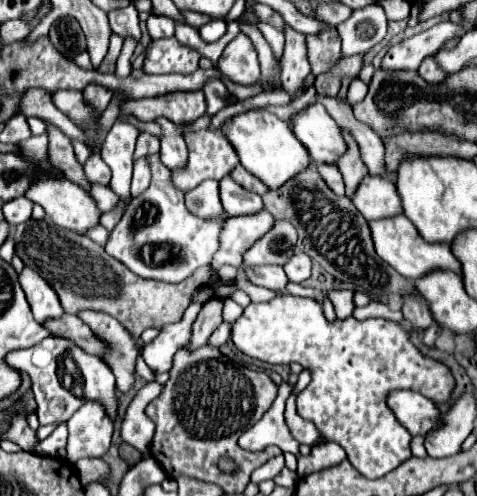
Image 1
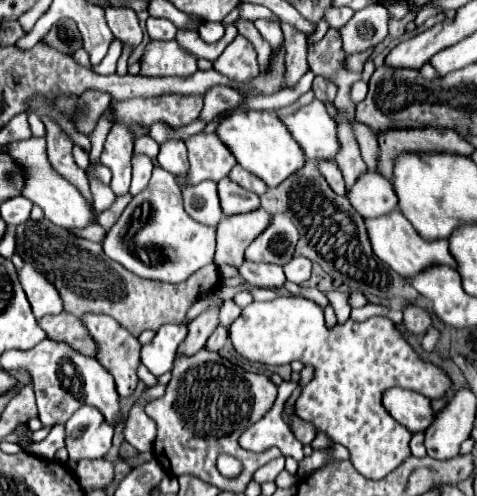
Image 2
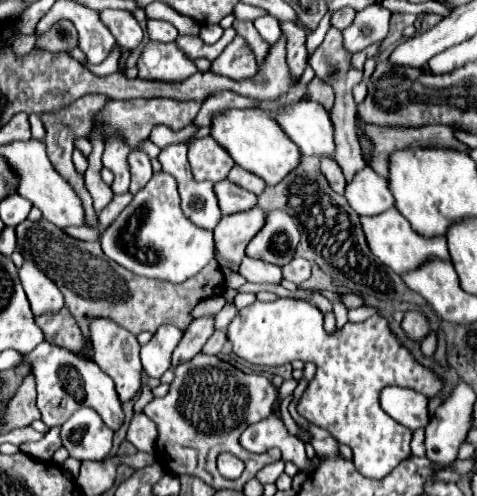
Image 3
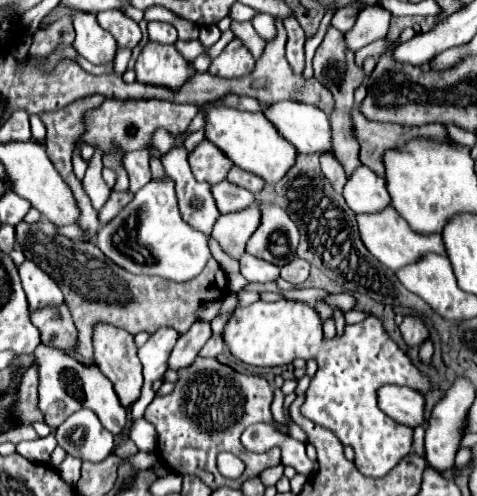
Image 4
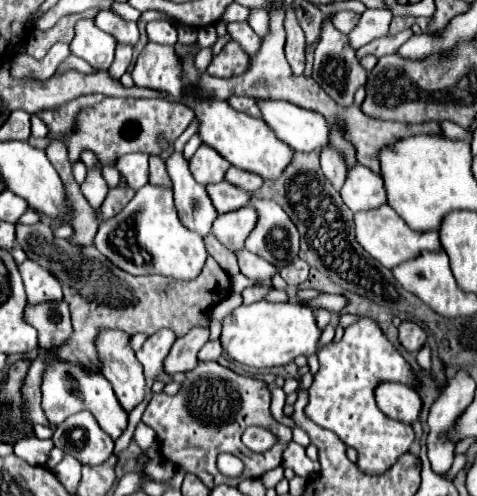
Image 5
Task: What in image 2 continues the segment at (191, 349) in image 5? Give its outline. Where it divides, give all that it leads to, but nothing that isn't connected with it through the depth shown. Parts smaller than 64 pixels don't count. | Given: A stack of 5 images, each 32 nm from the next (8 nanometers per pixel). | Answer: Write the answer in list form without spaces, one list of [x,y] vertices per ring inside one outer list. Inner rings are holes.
[[[212,308],[204,314],[200,314],[196,320],[192,320],[188,324],[188,336],[186,340],[178,346],[176,356],[194,356],[200,348],[204,348],[206,340],[210,338],[210,334],[216,330],[218,326],[218,310]]]

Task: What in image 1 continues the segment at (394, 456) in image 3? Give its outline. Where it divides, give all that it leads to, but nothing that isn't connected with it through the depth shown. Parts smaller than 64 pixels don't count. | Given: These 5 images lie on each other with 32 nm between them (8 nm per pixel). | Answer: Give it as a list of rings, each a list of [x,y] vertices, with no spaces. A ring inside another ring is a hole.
[[[282,294],[270,302],[252,302],[244,308],[244,314],[232,324],[232,342],[248,358],[256,358],[268,364],[300,362],[304,368],[312,370],[312,382],[300,392],[296,400],[296,410],[304,420],[312,420],[318,432],[328,442],[340,444],[346,450],[350,464],[366,478],[382,478],[404,460],[408,460],[408,456],[412,456],[412,436],[392,416],[392,410],[386,408],[384,396],[390,390],[414,390],[430,398],[432,402],[448,402],[454,388],[454,378],[450,370],[432,358],[424,358],[418,348],[408,340],[408,332],[402,324],[384,318],[368,318],[360,322],[352,316],[348,320],[336,320],[330,324],[324,318],[322,306],[312,298]]]

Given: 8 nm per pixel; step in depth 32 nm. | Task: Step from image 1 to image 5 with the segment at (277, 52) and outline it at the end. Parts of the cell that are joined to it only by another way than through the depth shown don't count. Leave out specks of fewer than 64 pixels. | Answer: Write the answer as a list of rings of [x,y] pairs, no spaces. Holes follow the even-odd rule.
[[[250,8],[250,16],[246,22],[254,28],[258,36],[264,36],[264,32],[268,30],[268,14],[262,8]]]

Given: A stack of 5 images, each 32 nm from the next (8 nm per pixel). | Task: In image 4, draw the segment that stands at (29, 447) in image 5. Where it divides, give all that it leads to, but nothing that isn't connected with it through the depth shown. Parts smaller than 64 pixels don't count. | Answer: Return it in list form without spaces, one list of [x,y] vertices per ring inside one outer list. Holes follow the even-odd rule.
[[[50,434],[46,438],[36,438],[30,442],[16,444],[16,452],[34,464],[46,464],[50,460],[50,454],[54,448],[56,448],[54,434]]]

